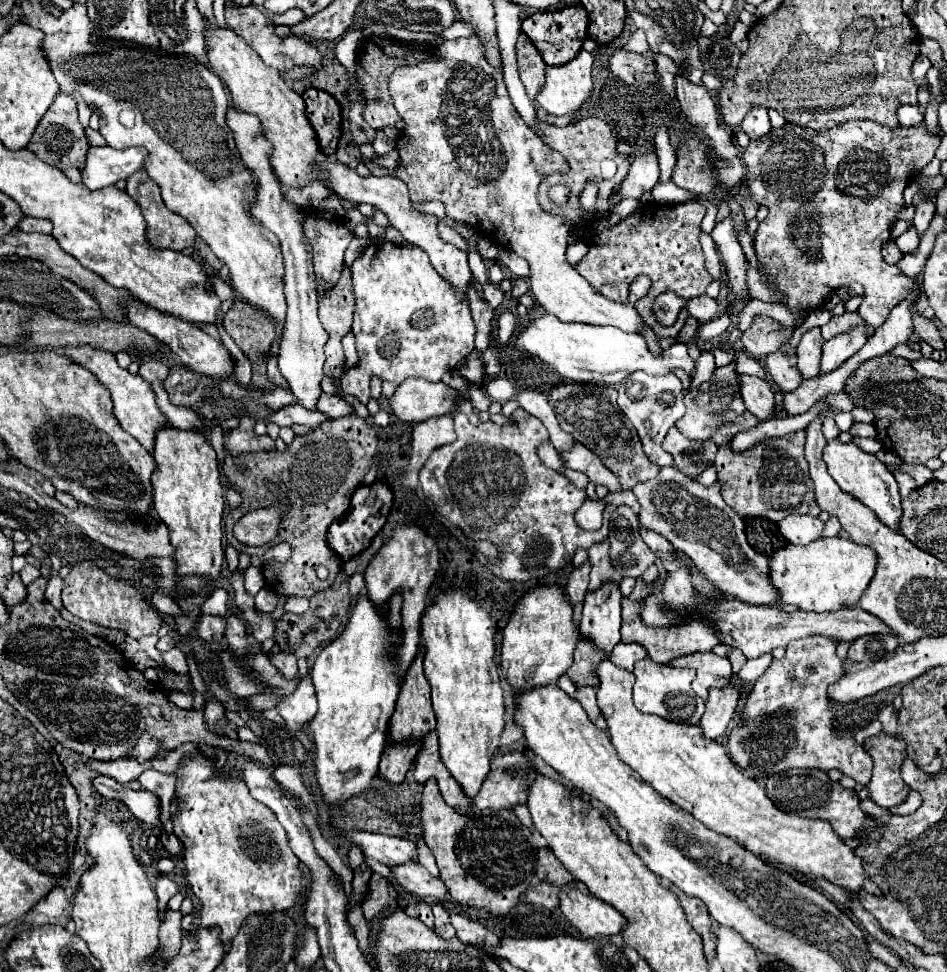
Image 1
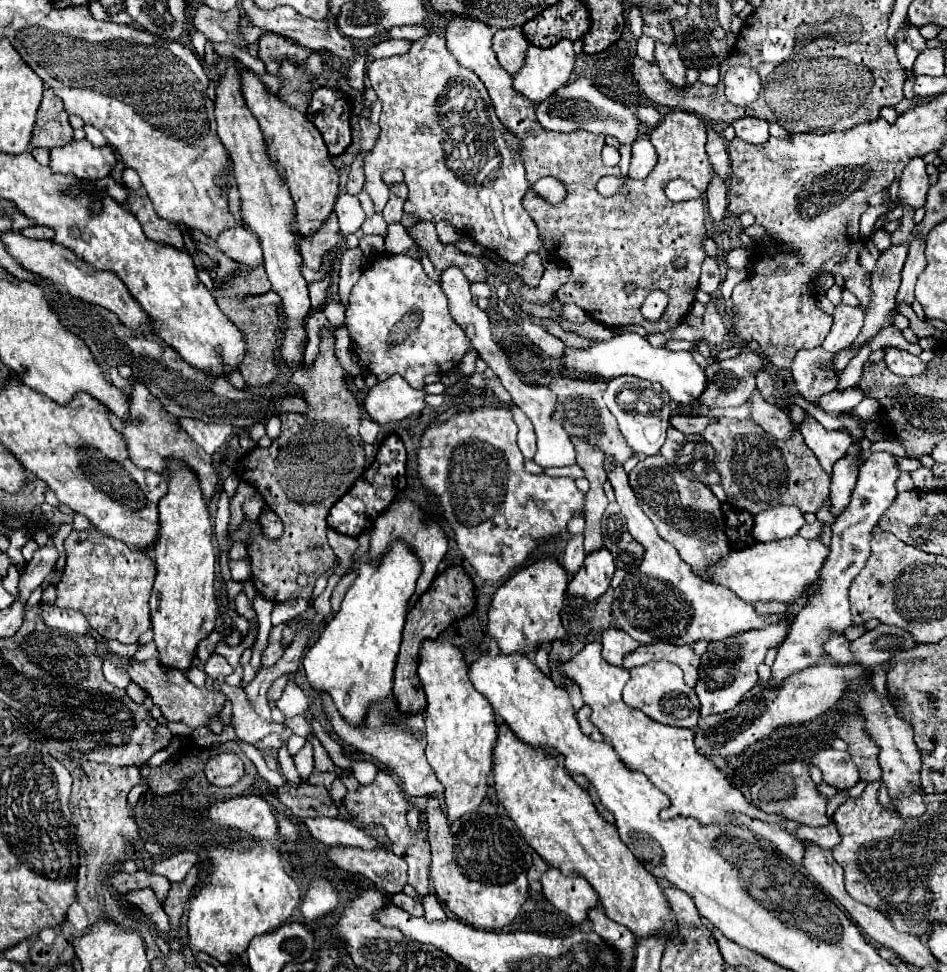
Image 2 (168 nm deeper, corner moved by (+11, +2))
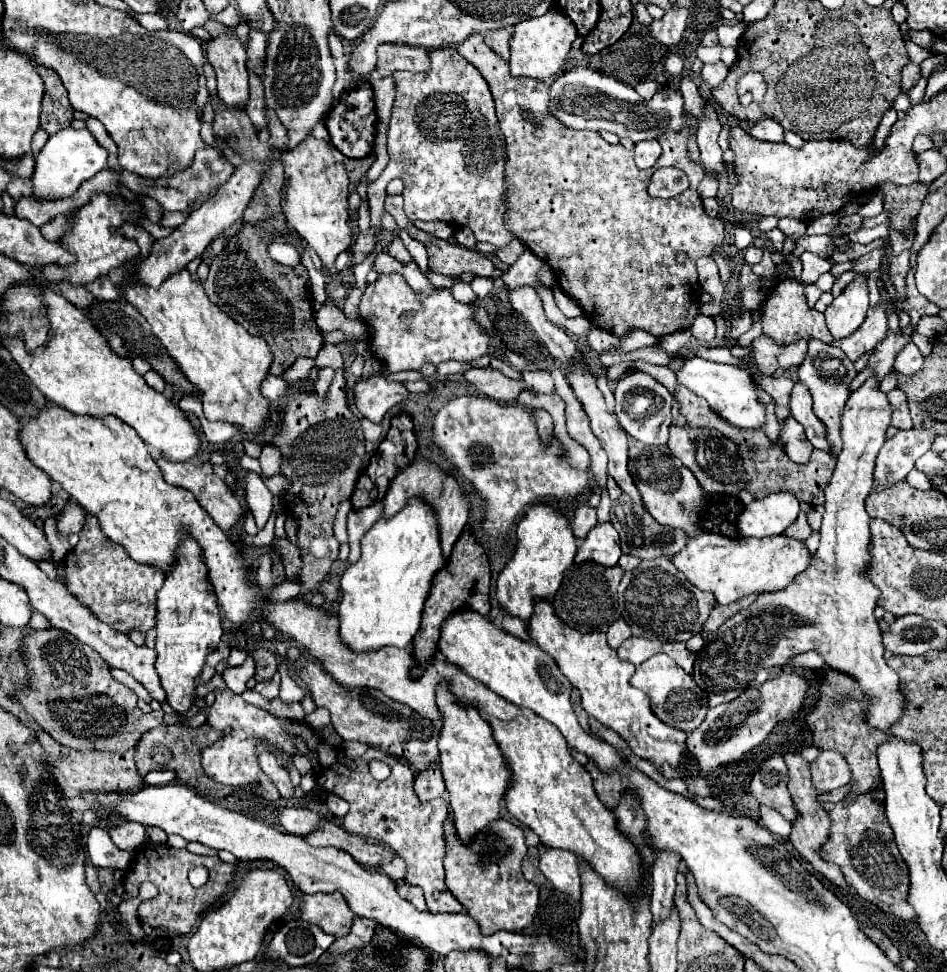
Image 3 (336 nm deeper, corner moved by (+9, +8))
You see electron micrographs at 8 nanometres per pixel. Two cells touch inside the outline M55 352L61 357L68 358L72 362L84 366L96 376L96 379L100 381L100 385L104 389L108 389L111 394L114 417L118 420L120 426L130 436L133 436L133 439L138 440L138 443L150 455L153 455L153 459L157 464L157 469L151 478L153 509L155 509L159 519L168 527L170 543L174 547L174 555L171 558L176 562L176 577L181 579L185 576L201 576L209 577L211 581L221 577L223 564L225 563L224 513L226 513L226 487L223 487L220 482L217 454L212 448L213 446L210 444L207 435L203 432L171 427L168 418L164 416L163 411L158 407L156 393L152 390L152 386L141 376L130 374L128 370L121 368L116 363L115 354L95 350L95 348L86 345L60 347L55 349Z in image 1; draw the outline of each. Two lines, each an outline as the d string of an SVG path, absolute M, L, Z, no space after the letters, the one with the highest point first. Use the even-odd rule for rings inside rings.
M90 346L77 347L60 347L55 349L55 352L61 357L68 358L84 366L88 371L92 372L96 379L100 381L100 385L104 389L108 389L111 394L113 403L113 413L120 426L128 432L133 439L138 440L138 443L147 450L150 455L153 455L155 448L156 435L161 429L171 427L170 422L164 416L161 408L158 407L156 401L156 393L152 390L152 386L147 380L141 378L139 375L130 374L128 370L121 368L116 363L115 354L110 352L103 352L102 350L95 350Z
M169 427L161 429L156 435L153 459L157 469L152 476L153 509L159 519L168 527L170 543L174 547L174 555L171 556L176 562L176 577L181 579L185 576L209 577L215 581L221 577L223 564L225 563L224 551L224 513L225 489L220 482L217 454L212 444L203 432L194 430L180 430Z

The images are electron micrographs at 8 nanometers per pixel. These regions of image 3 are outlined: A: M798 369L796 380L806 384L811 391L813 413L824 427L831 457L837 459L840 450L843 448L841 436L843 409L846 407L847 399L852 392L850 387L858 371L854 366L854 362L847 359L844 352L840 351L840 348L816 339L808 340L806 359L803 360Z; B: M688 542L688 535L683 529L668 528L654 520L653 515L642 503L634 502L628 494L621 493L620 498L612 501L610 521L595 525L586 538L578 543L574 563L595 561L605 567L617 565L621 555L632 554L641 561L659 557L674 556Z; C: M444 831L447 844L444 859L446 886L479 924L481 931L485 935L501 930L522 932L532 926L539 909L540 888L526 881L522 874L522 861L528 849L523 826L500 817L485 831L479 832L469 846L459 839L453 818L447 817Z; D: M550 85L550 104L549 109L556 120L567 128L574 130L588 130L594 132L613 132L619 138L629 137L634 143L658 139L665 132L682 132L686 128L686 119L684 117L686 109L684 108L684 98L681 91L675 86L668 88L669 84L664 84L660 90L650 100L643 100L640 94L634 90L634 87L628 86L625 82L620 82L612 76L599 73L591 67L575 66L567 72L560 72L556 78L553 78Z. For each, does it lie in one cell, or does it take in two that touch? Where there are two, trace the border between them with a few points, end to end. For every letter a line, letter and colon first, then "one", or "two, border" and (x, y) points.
A: one
B: two, border (609, 521), (615, 526), (623, 553)
C: one
D: one

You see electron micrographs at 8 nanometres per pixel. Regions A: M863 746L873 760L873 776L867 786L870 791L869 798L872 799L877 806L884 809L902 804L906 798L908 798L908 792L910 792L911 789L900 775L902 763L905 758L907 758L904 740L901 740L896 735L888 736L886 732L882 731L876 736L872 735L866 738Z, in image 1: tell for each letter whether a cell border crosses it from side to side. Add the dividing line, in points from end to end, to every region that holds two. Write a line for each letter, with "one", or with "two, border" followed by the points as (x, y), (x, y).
A: one

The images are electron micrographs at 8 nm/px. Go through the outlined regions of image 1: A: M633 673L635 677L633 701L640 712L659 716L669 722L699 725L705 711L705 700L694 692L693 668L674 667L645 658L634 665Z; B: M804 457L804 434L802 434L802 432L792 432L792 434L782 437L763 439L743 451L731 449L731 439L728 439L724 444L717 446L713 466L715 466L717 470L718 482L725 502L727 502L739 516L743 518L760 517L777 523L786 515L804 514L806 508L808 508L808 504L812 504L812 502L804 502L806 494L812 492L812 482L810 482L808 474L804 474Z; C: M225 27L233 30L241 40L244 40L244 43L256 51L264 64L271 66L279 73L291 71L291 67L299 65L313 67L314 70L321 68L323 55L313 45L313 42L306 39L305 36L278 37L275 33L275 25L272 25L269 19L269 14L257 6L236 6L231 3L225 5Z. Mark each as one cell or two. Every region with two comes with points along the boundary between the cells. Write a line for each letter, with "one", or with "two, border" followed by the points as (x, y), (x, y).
A: one
B: one
C: one

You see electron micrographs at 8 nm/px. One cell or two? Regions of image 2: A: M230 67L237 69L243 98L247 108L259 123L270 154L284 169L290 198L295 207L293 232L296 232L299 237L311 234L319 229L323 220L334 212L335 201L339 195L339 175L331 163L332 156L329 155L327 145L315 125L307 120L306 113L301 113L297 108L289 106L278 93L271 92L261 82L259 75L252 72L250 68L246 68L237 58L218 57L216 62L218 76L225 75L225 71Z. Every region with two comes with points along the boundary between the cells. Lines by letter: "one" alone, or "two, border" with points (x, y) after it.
A: one

